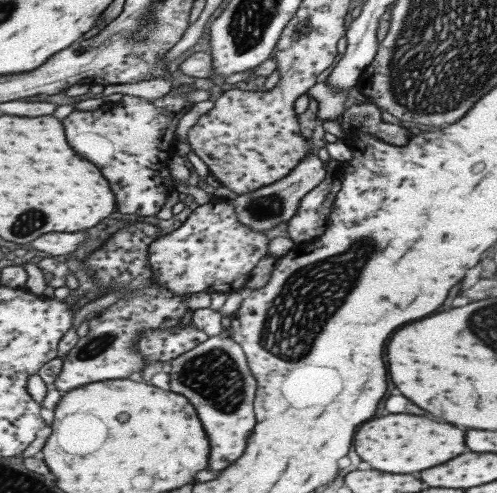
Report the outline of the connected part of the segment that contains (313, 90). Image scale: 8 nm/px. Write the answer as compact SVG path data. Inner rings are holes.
M325 81L311 86L305 92L306 96L317 102L316 120L325 122L325 120L335 120L341 122L341 116L345 110L345 100L349 96L349 89L334 90L329 87Z

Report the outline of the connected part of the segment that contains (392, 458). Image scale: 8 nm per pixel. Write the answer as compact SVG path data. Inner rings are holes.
M387 414L383 418L375 418L359 428L359 436L355 436L355 452L367 462L371 468L391 474L411 474L437 464L443 464L465 450L463 432L451 424L433 422L423 416L413 414Z

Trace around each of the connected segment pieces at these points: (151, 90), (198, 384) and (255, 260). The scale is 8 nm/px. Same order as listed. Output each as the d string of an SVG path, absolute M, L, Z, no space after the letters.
M153 77L141 82L131 84L107 84L102 90L103 97L113 93L121 93L123 96L137 96L145 100L157 100L170 91L171 82L167 78Z
M225 325L218 335L170 361L171 391L183 394L199 408L211 444L215 444L215 452L211 452L211 470L225 470L239 460L257 426L253 402L257 398L259 382L249 367L243 345L235 341L230 331Z
M226 200L213 204L205 203L198 206L178 228L159 237L151 244L149 260L155 274L155 284L167 288L179 296L190 296L197 292L234 292L247 284L249 272L259 264L261 258L269 255L269 236L255 231L239 221L239 213L233 203Z

